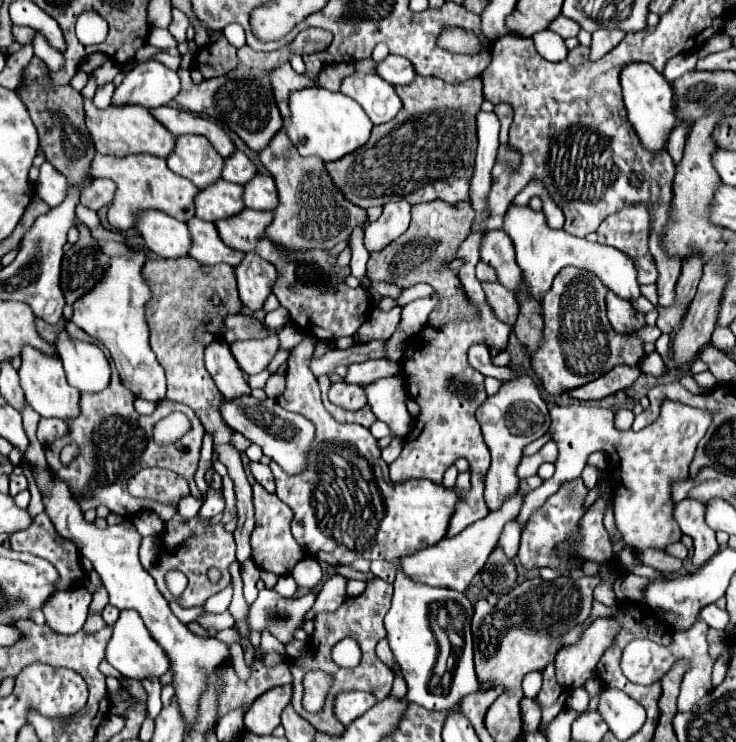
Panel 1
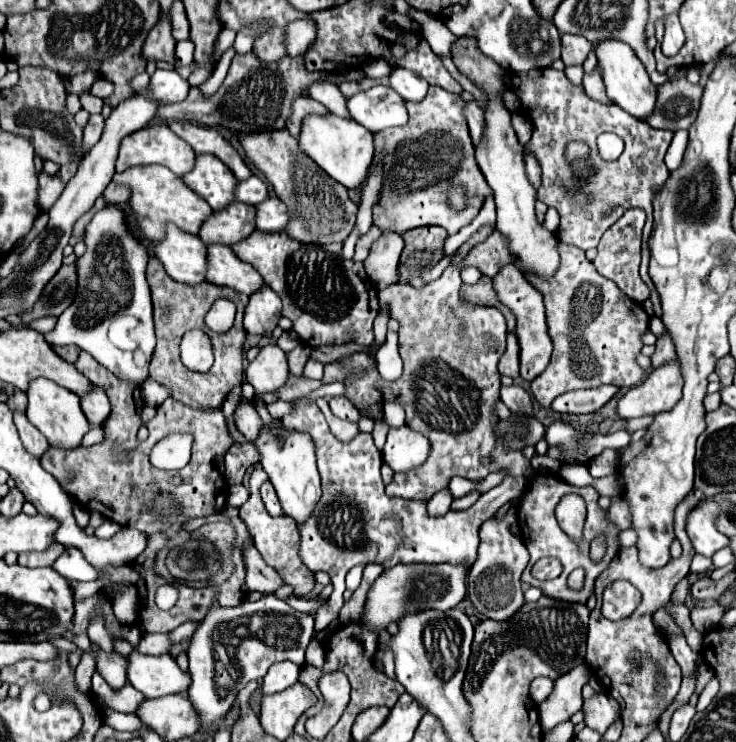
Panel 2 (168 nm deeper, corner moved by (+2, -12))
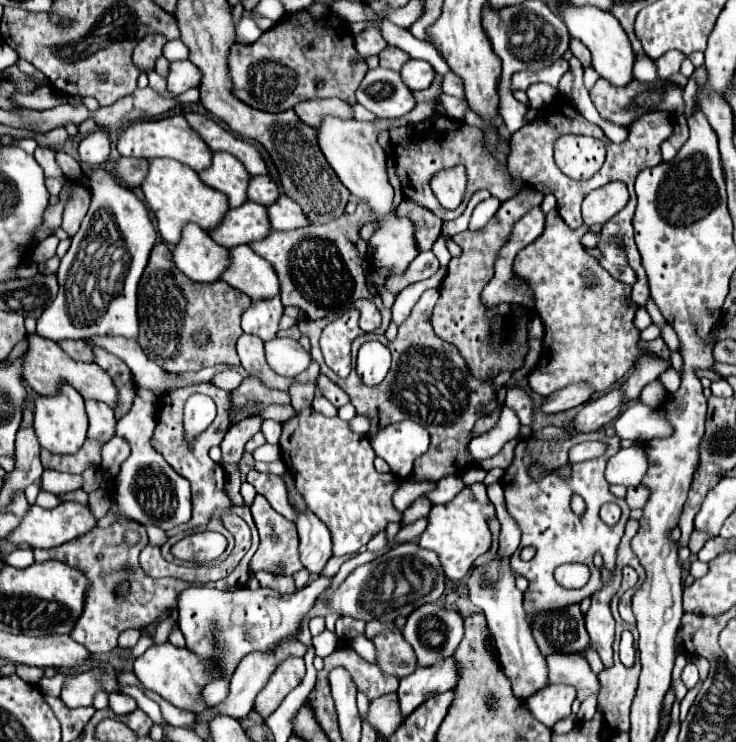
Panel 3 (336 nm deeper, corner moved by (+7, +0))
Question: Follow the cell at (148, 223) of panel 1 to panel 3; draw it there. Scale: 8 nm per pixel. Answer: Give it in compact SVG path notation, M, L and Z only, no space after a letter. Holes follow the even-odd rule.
M185 224L181 240L171 250L175 266L195 282L215 282L229 266L227 248L219 246L197 224Z

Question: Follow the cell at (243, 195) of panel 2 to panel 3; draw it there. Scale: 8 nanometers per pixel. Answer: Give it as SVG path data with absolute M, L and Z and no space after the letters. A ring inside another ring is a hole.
M251 176L249 188L247 188L247 196L253 202L269 206L279 198L279 188L269 176Z

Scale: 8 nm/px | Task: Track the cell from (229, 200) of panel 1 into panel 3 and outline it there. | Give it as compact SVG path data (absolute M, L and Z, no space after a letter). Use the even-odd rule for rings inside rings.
M245 200L239 208L227 210L227 216L223 216L223 220L207 232L217 244L231 248L261 240L269 230L271 224L265 206Z

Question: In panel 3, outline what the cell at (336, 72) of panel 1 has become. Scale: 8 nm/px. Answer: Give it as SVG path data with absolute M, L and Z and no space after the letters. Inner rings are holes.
M387 46L385 50L379 52L379 66L383 66L383 68L391 68L391 70L399 72L407 60L409 60L409 56L395 46Z

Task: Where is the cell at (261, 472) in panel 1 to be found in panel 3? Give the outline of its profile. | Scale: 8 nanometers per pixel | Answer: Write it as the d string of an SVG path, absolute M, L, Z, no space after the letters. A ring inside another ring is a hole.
M251 470L247 474L247 482L255 486L257 494L261 494L261 496L265 496L269 500L273 510L277 510L279 514L283 514L289 520L295 520L295 512L293 512L293 508L289 504L287 488L285 488L285 482L283 482L281 476L261 474L257 470Z

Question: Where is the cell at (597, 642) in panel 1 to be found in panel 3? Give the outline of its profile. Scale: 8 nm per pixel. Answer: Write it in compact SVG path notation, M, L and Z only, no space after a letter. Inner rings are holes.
M547 684L541 692L535 692L527 700L529 712L543 722L545 726L553 726L557 720L571 714L571 704L575 700L575 688L569 684Z

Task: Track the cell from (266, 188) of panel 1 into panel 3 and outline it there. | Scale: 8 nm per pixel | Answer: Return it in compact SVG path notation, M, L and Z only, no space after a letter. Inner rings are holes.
M281 194L273 204L267 206L267 216L273 230L293 230L309 224L305 214L301 212L301 206L285 194Z

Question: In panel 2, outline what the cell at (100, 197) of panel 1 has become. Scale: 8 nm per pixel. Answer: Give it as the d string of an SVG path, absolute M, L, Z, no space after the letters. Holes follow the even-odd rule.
M110 182L104 190L104 198L108 204L126 204L130 200L130 188L124 186L124 184L116 184L116 182Z

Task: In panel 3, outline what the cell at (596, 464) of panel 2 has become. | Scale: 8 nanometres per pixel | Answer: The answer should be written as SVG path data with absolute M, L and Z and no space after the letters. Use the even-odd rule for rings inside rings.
M631 402L623 410L623 414L613 422L613 430L619 438L631 438L633 442L645 442L671 434L671 426L665 422L661 410L639 402Z

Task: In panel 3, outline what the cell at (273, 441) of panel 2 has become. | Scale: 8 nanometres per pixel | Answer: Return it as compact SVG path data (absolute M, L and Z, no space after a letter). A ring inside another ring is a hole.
M293 502L291 506L297 514L295 526L301 542L299 544L301 562L311 574L321 574L323 566L331 558L331 534L327 526L317 516L313 516L307 508L299 510Z

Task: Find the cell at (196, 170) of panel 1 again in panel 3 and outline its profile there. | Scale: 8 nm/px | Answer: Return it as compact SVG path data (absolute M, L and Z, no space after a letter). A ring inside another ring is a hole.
M213 152L211 166L201 170L199 178L207 186L223 192L231 208L237 208L241 202L247 200L249 174L243 168L243 164L227 152Z

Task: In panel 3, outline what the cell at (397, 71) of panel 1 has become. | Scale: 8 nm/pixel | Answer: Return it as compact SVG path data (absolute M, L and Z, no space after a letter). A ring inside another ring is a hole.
M407 60L401 68L401 80L409 90L425 90L431 86L435 70L425 60Z

